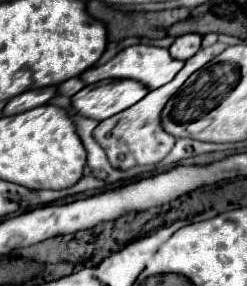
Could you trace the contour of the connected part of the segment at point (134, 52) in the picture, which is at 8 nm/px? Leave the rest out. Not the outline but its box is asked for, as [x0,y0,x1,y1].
[78,44,184,90]

